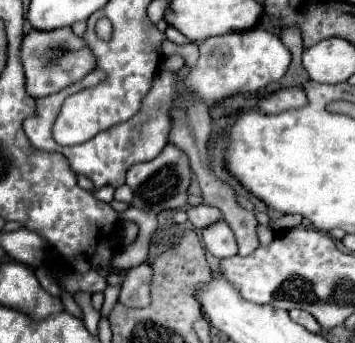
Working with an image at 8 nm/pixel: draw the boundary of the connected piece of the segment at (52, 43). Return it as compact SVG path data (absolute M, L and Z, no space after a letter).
M70 27L52 31L32 29L22 41L22 63L26 71L26 91L36 99L54 95L96 69L96 57L86 45L86 39L74 35Z

